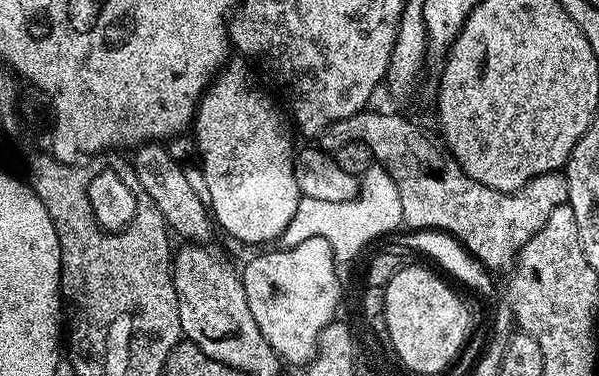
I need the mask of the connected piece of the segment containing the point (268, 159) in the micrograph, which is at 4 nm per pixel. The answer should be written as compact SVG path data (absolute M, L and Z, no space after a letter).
M228 61L199 100L199 108L193 119L197 161L203 165L202 189L218 229L224 230L226 237L235 237L246 244L271 242L274 238L276 241L282 237L289 220L293 218L293 212L297 212L301 197L295 179L296 135L288 115L284 111L283 115L275 107L274 100L255 83L251 75L252 67L239 62Z

